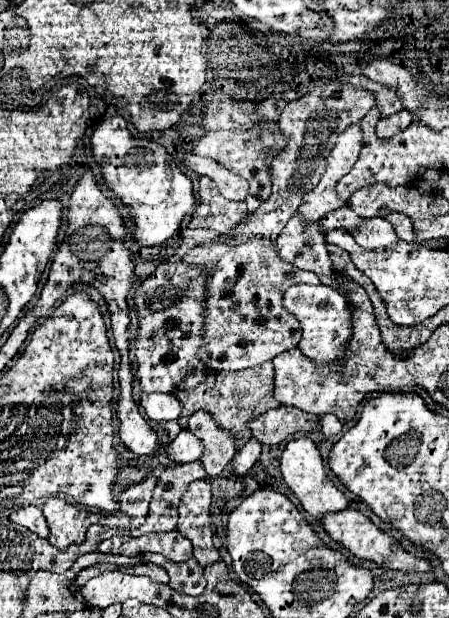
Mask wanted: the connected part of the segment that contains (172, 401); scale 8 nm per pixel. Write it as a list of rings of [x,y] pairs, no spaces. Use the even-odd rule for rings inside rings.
[[[144,393],[142,399],[140,399],[142,407],[144,407],[144,413],[154,419],[154,421],[172,421],[172,419],[178,419],[180,413],[182,413],[182,405],[180,401],[176,401],[176,397],[170,393]]]

